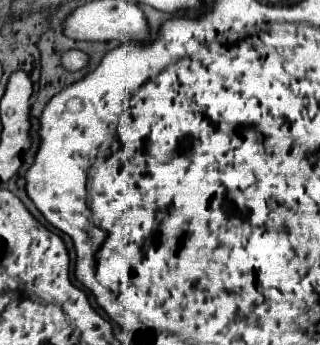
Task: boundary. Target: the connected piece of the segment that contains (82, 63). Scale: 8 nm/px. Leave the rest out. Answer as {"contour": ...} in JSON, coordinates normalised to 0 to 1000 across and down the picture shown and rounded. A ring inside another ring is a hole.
{"contour":[[[219,145],[219,151],[194,157],[194,186],[200,186],[200,197],[219,203],[219,209],[269,197],[275,180],[281,180],[281,162],[275,162],[269,151],[256,151],[256,145]]]}

